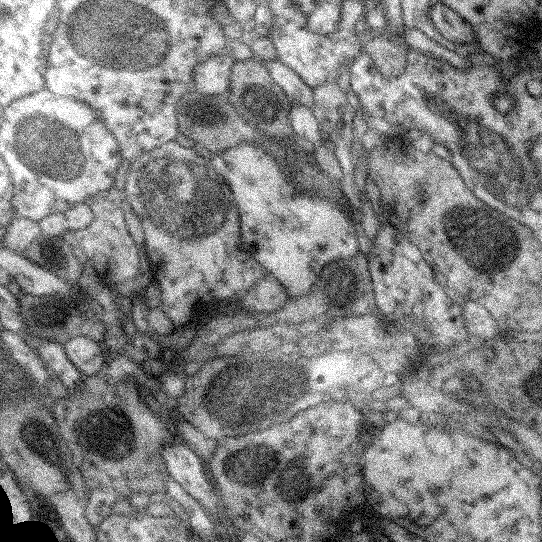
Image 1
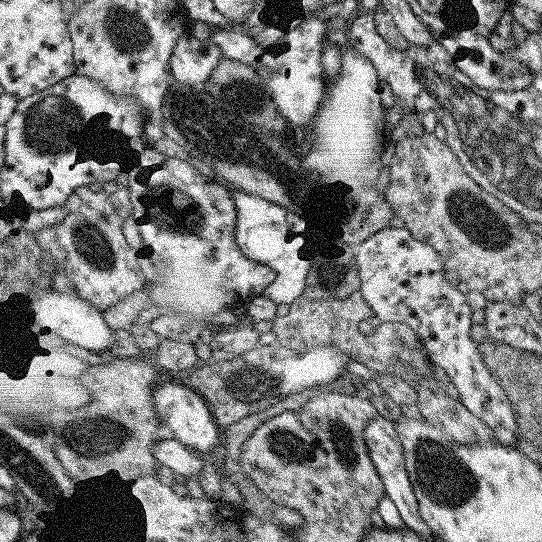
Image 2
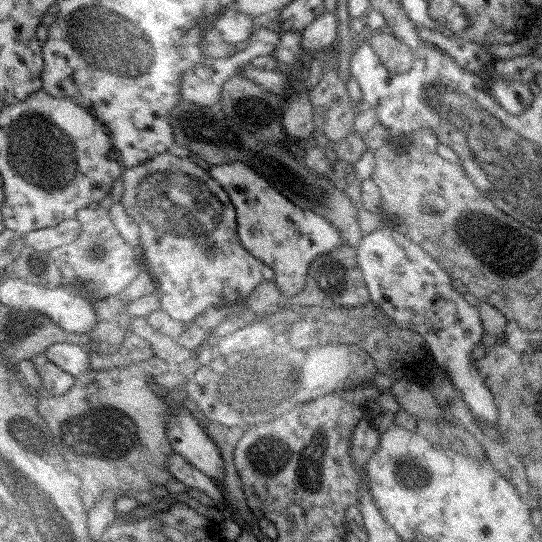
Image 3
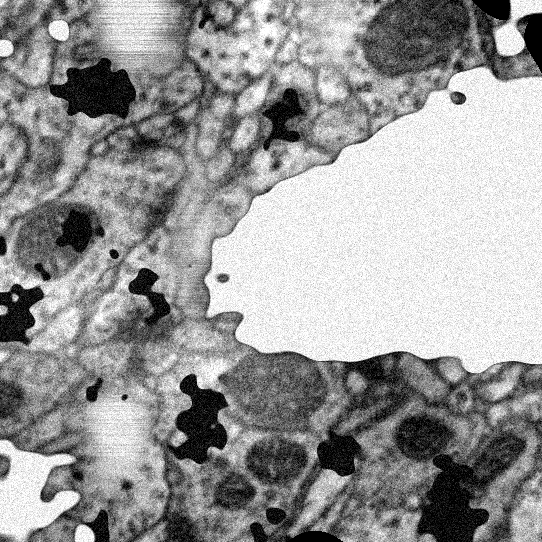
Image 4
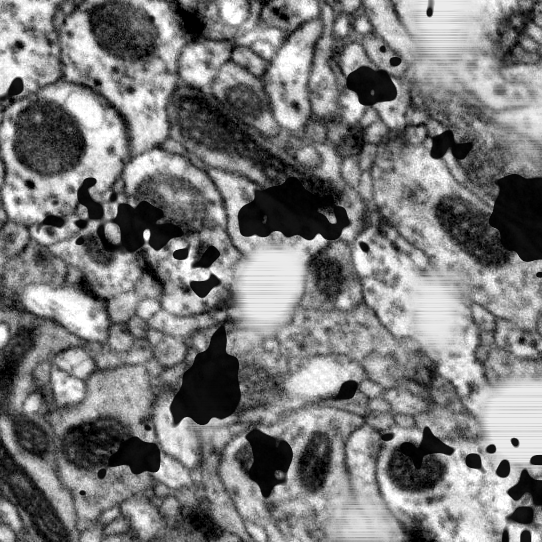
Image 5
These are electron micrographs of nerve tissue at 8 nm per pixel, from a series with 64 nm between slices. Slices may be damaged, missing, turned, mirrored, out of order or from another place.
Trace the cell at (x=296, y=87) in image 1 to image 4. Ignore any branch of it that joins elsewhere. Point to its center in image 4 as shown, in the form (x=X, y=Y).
(x=252, y=99)

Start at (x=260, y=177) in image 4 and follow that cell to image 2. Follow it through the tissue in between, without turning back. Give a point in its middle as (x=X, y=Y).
(x=267, y=234)

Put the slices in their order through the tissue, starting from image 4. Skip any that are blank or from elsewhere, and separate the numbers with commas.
4, 1, 3, 5, 2

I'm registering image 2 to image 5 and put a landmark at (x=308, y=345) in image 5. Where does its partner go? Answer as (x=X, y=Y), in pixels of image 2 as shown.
(x=306, y=335)

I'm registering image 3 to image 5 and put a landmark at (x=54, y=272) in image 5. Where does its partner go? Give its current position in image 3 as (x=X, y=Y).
(x=46, y=276)

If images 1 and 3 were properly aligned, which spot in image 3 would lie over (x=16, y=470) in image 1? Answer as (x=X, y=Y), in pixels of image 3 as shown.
(x=9, y=470)

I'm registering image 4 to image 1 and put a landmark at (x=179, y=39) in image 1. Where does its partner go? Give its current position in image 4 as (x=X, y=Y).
(x=362, y=39)

